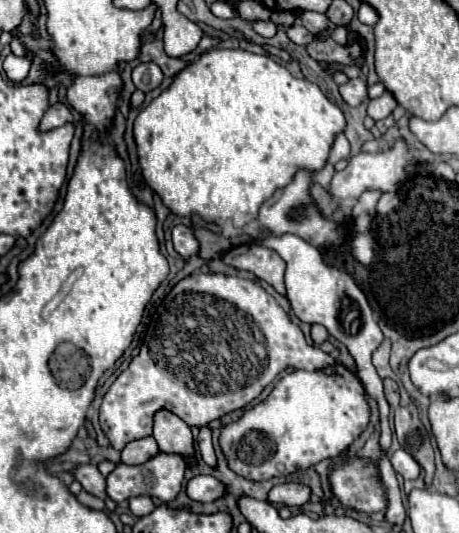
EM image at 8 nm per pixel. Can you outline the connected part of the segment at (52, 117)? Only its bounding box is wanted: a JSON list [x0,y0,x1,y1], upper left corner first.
[41,104,73,130]

